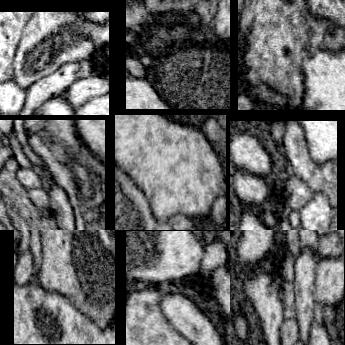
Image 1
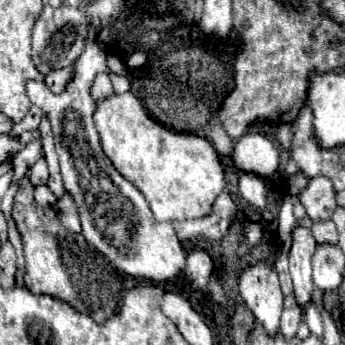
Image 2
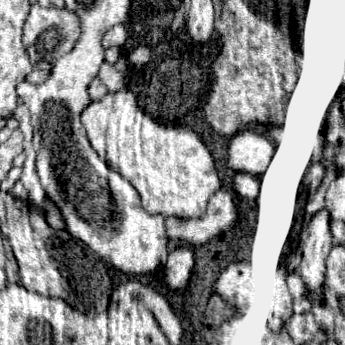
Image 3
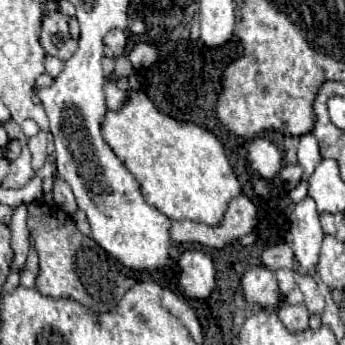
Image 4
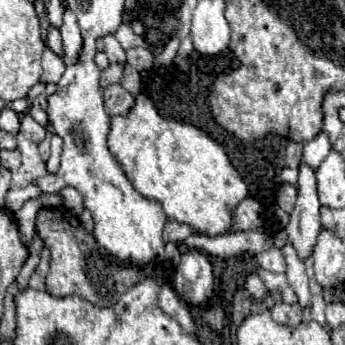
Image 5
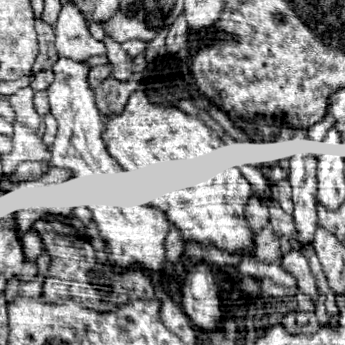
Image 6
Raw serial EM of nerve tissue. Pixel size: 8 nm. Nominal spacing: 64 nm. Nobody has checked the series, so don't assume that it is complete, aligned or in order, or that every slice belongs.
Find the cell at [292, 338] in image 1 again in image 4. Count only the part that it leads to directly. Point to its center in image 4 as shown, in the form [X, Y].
[294, 316]

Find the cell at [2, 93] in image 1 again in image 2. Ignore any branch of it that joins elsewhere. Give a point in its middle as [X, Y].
[117, 220]

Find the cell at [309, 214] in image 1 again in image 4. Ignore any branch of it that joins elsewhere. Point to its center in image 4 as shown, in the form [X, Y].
[333, 195]

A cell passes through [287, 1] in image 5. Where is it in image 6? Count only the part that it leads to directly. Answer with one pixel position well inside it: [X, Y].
[311, 42]

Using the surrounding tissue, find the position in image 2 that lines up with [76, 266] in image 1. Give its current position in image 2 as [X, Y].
[61, 267]

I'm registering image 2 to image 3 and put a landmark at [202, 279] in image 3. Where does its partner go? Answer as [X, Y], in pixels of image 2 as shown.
[226, 284]

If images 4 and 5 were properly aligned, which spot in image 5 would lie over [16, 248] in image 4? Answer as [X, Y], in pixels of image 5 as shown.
[21, 247]

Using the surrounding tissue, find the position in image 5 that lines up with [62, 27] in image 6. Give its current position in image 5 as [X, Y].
[64, 38]

